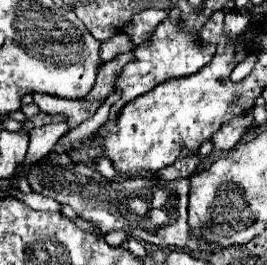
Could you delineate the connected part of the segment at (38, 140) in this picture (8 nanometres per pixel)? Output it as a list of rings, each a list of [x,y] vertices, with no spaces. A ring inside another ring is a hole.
[[[51,122],[47,126],[41,126],[41,128],[33,128],[29,132],[29,152],[23,160],[23,164],[17,168],[17,172],[25,172],[31,164],[39,162],[43,156],[47,156],[53,146],[57,144],[57,140],[69,130],[69,124],[67,122]]]

